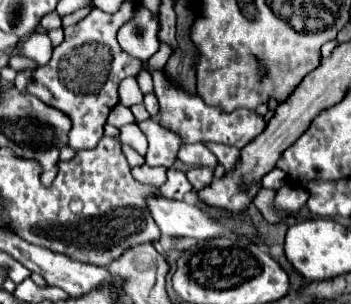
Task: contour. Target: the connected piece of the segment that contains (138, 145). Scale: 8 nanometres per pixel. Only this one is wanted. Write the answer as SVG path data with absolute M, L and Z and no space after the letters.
M132 122L132 124L126 124L126 126L122 126L120 128L120 140L122 140L122 144L130 144L136 152L140 152L142 156L146 154L146 136L142 134L142 130L138 128L138 124L136 122Z

